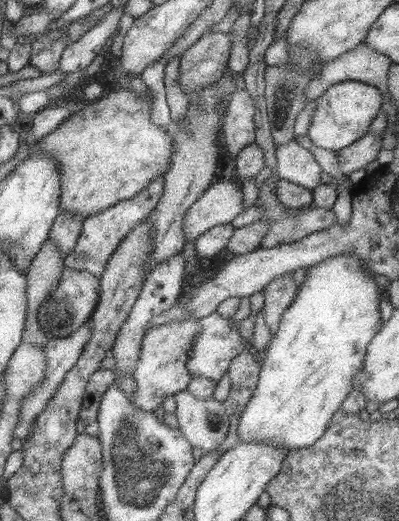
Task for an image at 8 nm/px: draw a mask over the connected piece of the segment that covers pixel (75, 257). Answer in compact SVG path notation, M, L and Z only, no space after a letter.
M159 175L148 183L148 187L140 191L136 196L125 201L117 202L109 208L105 208L93 215L83 219L80 235L76 240L74 248L63 258L63 265L76 270L84 269L86 272L99 277L105 269L107 260L114 253L117 245L124 236L131 232L132 228L146 219L151 210L157 205L163 193L163 176Z

